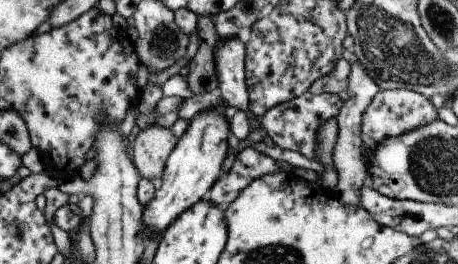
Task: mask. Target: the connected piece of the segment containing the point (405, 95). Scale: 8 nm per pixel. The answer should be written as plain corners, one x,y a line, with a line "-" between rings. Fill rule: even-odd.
395,88
390,90
379,90
368,103
368,107
364,109
360,123
360,145
362,161
368,167
366,161
366,153
372,151
384,137
398,137
404,135
416,127
422,127
430,121
438,120
436,109
432,106
429,99
423,97
407,88

